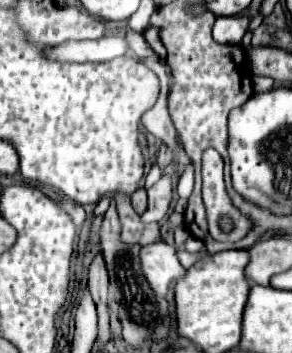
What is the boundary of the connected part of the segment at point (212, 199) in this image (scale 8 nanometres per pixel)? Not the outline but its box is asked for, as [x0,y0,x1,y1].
[202,150,253,242]

